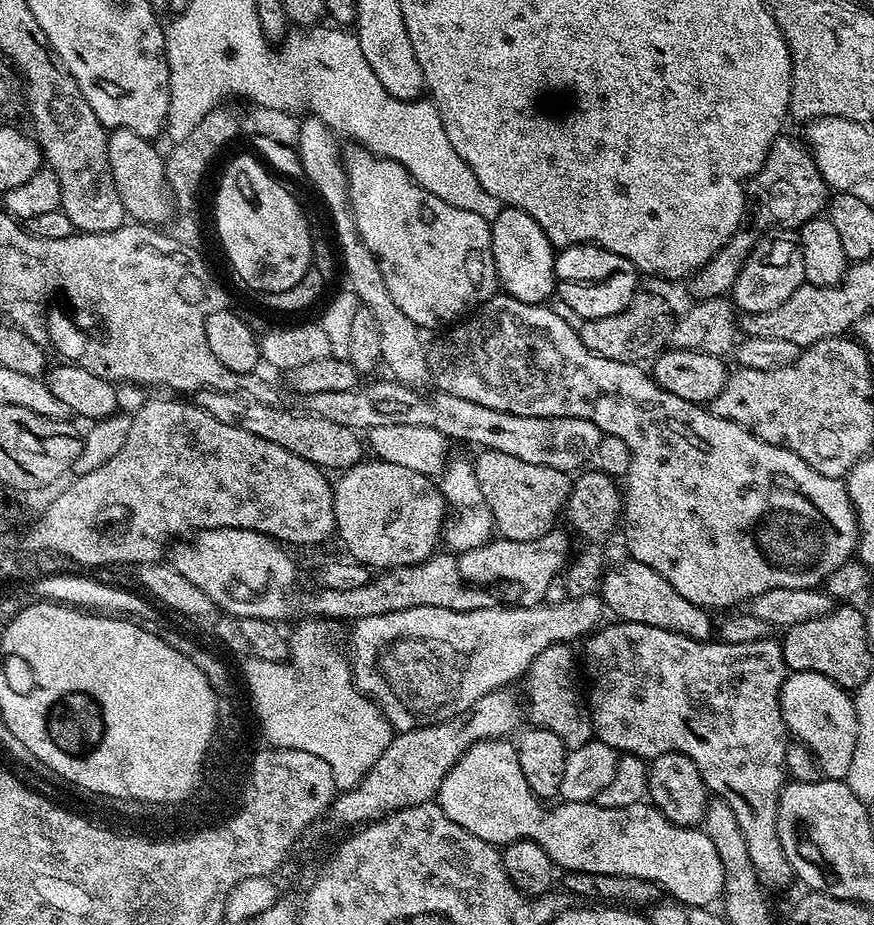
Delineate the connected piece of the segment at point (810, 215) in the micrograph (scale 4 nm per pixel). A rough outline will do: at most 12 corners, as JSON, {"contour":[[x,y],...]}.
{"contour":[[776,137],[746,184],[746,220],[692,273],[693,301],[724,296],[758,234],[827,209],[811,151]]}

